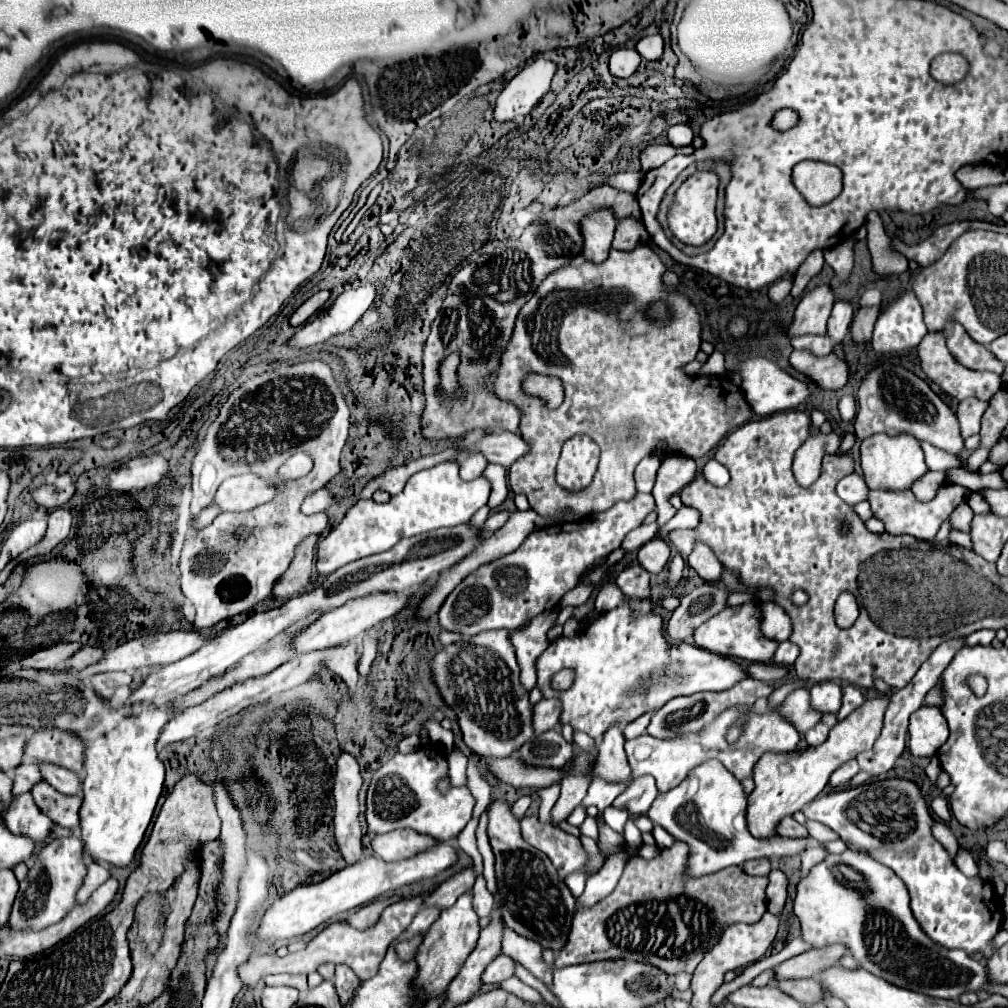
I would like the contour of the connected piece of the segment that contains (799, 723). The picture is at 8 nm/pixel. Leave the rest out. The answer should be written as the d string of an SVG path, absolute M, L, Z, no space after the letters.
M806 688L794 690L788 694L788 698L782 702L782 710L786 712L786 716L790 716L790 724L794 724L794 728L798 728L798 732L808 732L818 720L820 714L814 712L810 708L810 694Z

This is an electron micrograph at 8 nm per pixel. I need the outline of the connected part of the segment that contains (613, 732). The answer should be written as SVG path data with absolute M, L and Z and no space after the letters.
M612 726L606 734L606 740L598 744L598 760L594 760L594 772L590 778L602 776L602 780L622 782L630 778L630 766L624 752L624 734L620 726Z

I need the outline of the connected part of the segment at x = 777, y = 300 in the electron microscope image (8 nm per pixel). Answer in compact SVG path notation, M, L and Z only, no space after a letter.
M784 278L784 280L778 280L772 288L769 288L768 294L774 304L779 305L782 303L782 300L786 298L786 294L790 292L792 288L792 280L790 278Z

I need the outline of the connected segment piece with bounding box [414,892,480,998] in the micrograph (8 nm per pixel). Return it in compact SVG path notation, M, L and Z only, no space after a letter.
M462 894L454 906L442 910L440 918L430 926L430 932L426 932L422 944L418 946L416 964L418 964L418 976L414 978L414 984L426 992L428 998L436 998L446 992L450 980L458 974L458 968L462 968L466 956L474 950L474 944L478 942L480 926L478 916L472 908L472 894Z

